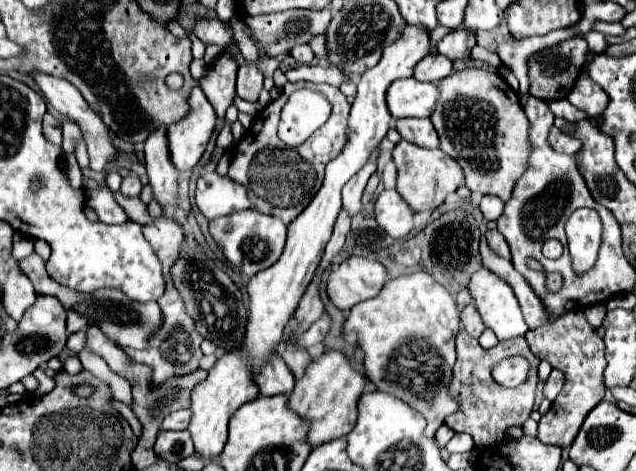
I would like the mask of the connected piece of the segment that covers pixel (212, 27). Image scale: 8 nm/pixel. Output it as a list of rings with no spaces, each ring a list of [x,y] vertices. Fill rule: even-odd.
[[[200,20],[194,28],[194,34],[204,42],[204,44],[218,44],[226,46],[232,40],[232,28],[226,22],[220,20]]]

